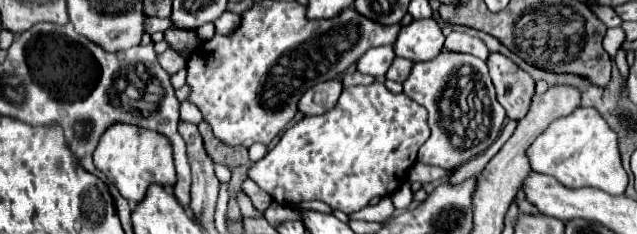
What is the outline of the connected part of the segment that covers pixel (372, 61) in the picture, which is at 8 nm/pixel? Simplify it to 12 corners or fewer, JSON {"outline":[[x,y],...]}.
{"outline":[[374,47],[358,59],[358,71],[382,79],[396,53]]}

